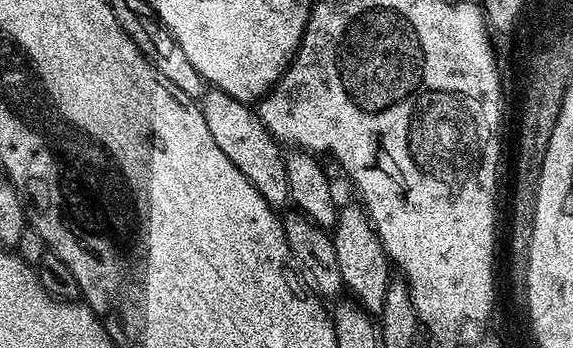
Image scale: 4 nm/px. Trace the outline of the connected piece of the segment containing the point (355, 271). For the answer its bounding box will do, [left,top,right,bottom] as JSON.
[331,212,390,313]

